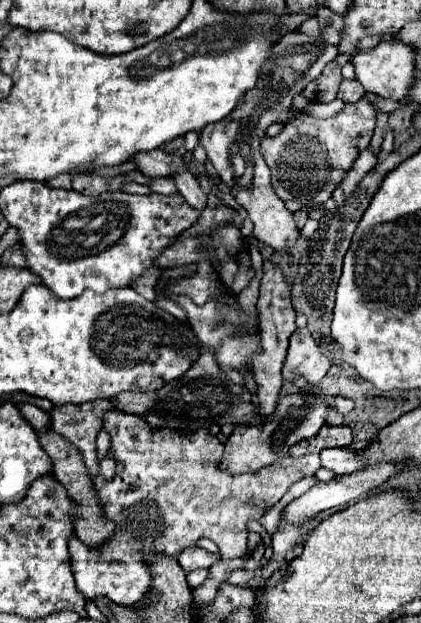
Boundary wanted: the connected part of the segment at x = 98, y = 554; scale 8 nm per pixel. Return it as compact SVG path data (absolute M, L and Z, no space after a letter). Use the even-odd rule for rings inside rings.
M110 401L56 407L52 411L52 429L80 449L86 471L100 497L102 515L118 523L118 533L96 549L82 545L76 535L70 537L68 549L76 587L86 599L108 597L118 605L134 605L146 595L152 583L150 565L156 553L178 559L198 539L212 537L220 547L222 559L246 555L246 523L260 519L302 475L314 475L320 469L318 455L298 459L288 455L262 467L258 473L230 475L218 469L224 444L206 429L198 429L192 435L180 435L168 429L152 433L140 415L116 411ZM102 415L106 431L112 437L110 453L124 465L110 481L100 475L96 455L96 435L102 429Z

